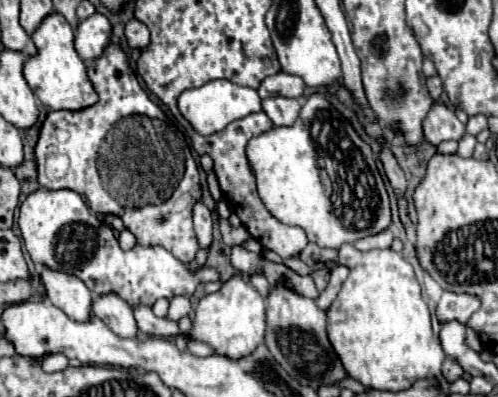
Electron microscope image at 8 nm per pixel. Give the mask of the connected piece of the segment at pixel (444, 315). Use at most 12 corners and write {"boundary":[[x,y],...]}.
{"boundary":[[443,292],[437,318],[467,324],[481,300],[473,294]]}

